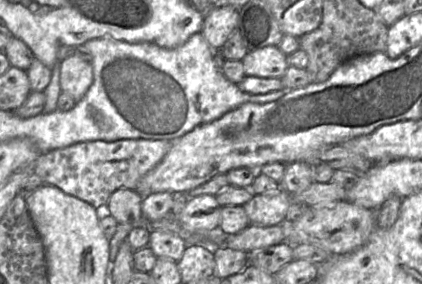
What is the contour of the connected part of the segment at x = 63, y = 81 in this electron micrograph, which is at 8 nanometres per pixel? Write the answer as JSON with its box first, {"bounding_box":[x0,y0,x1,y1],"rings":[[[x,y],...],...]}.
{"bounding_box":[60,56,93,101],"rings":[[[70,56],[60,62],[60,89],[79,101],[93,83],[92,64],[79,56]]]}

